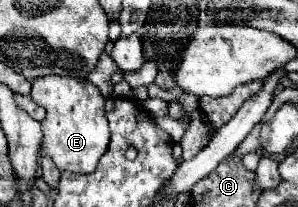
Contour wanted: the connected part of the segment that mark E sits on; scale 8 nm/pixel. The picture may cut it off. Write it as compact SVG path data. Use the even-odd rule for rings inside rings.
M43 76L33 80L31 98L47 110L43 126L41 152L51 156L59 170L89 174L97 168L99 158L107 152L109 124L105 118L105 98L95 84L85 78Z

